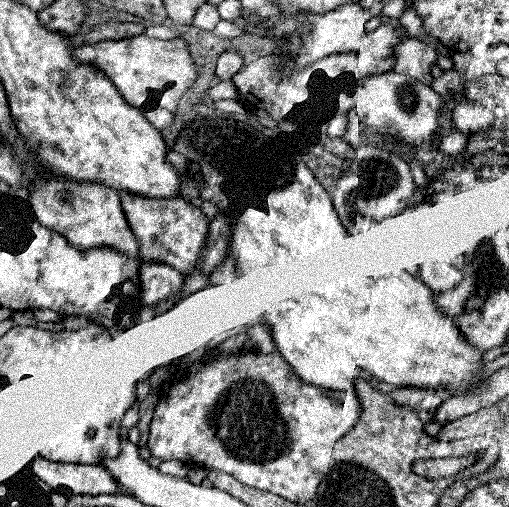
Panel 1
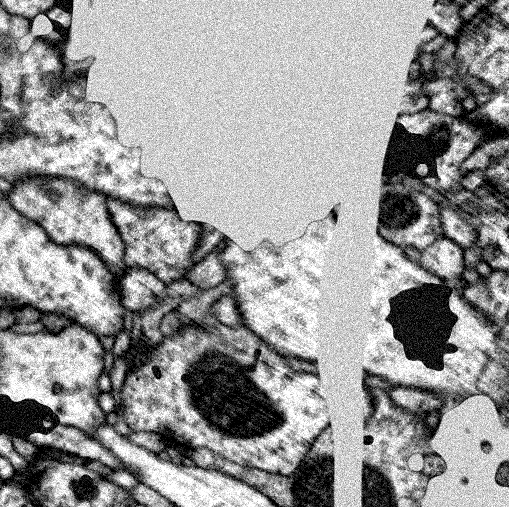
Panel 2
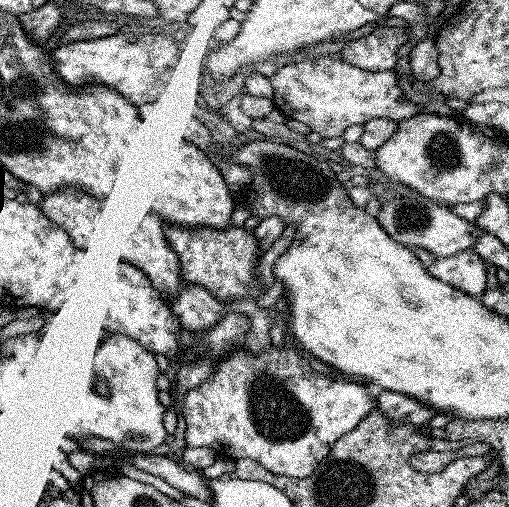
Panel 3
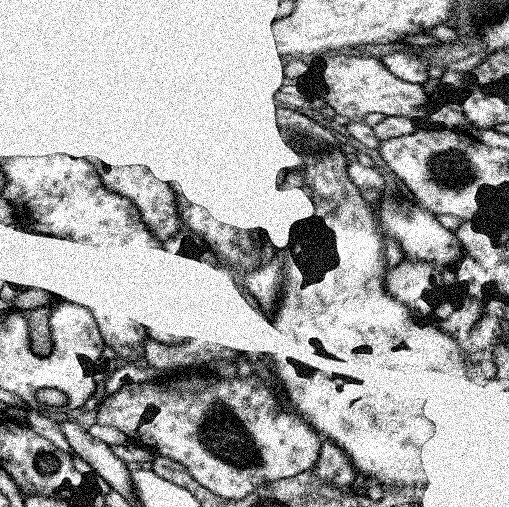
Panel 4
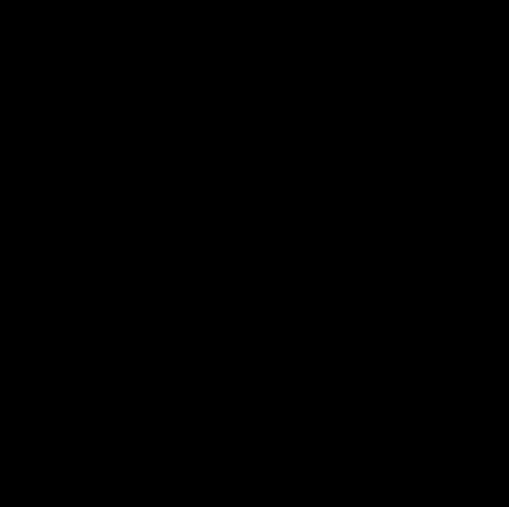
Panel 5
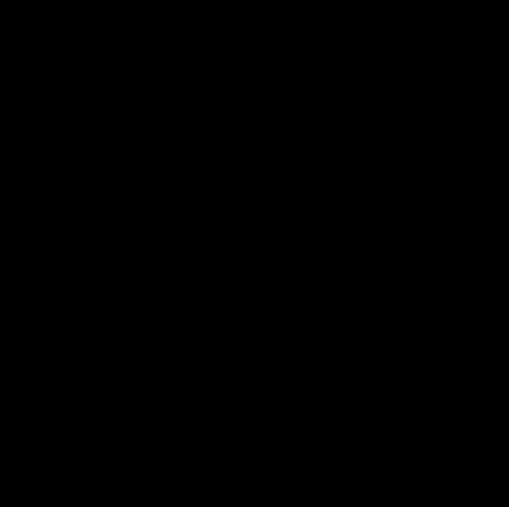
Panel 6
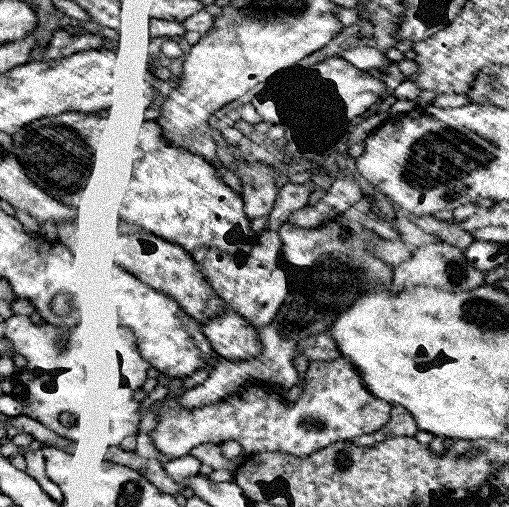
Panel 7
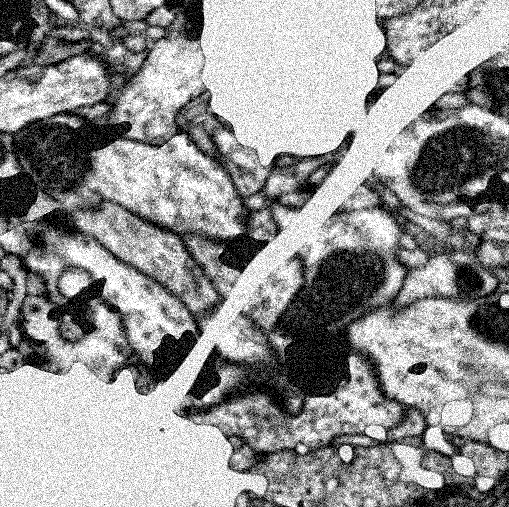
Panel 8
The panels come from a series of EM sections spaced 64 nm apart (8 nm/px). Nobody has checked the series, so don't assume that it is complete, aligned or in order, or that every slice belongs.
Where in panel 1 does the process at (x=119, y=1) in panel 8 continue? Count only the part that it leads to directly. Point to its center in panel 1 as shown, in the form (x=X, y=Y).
(x=182, y=0)

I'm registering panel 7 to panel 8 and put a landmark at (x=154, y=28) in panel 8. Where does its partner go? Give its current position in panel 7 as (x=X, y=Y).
(x=188, y=33)

